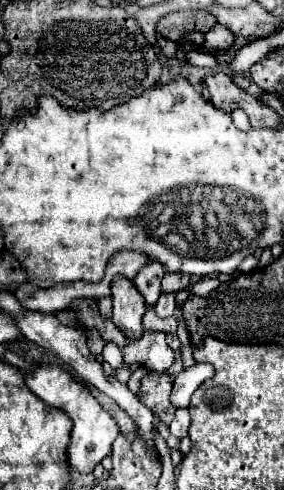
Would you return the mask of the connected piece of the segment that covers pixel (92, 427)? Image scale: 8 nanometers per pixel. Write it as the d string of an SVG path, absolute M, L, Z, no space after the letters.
M39 364L33 374L25 374L25 382L31 388L31 392L35 392L45 404L65 410L69 414L69 418L73 420L73 430L71 430L73 438L71 438L71 444L67 450L69 464L73 470L87 474L93 470L93 466L97 462L101 462L105 456L111 454L111 444L119 434L119 426L99 406L99 402L89 394L89 390L77 378L73 378L73 374L69 370L65 370L63 366Z

